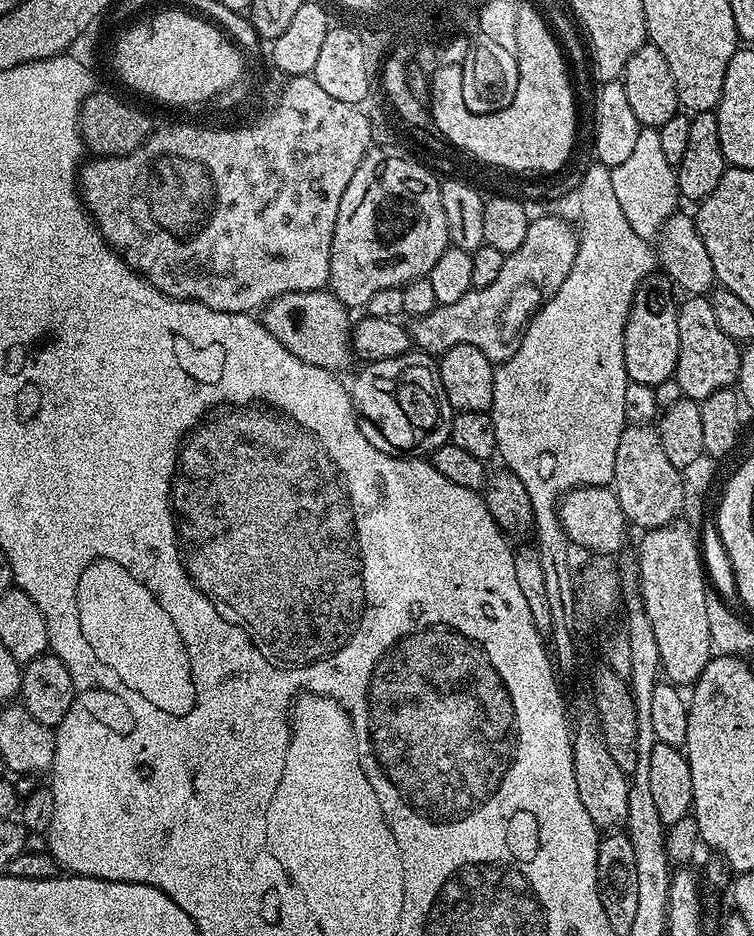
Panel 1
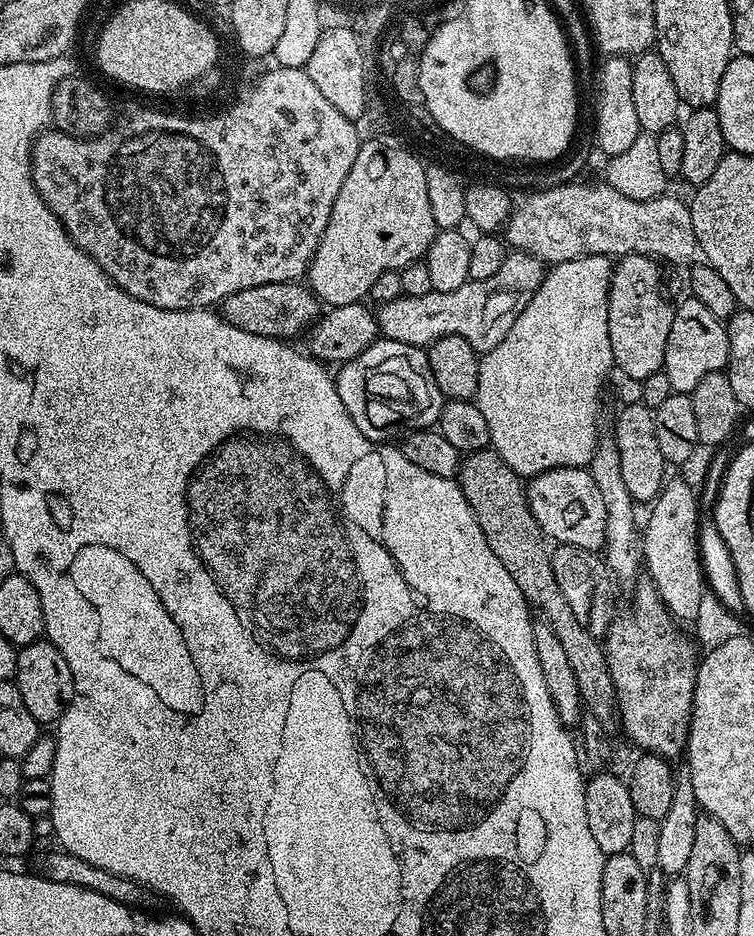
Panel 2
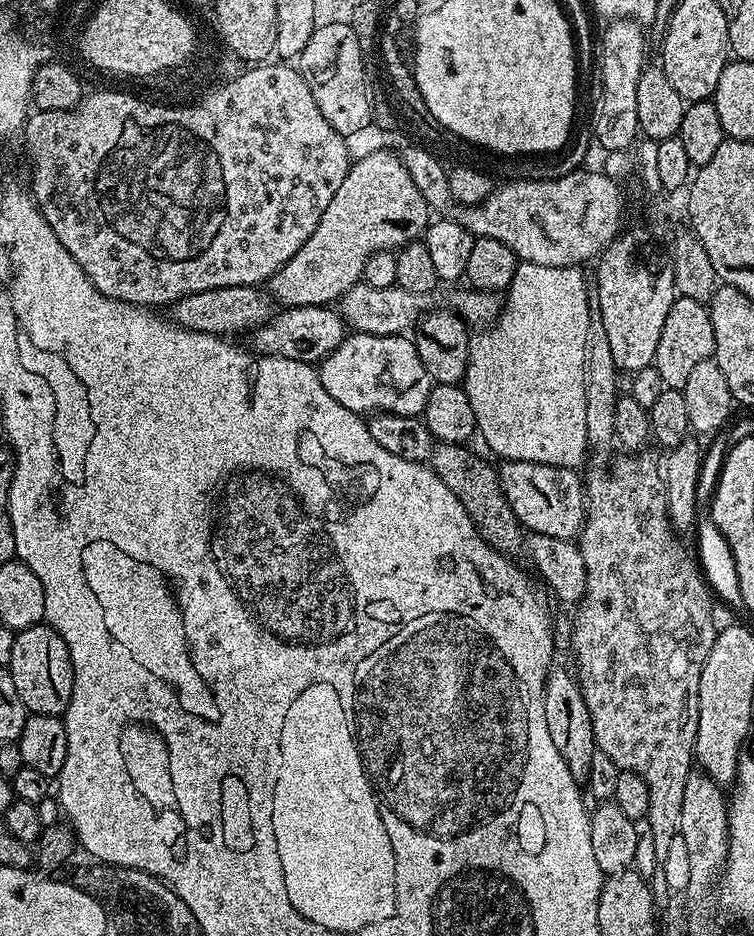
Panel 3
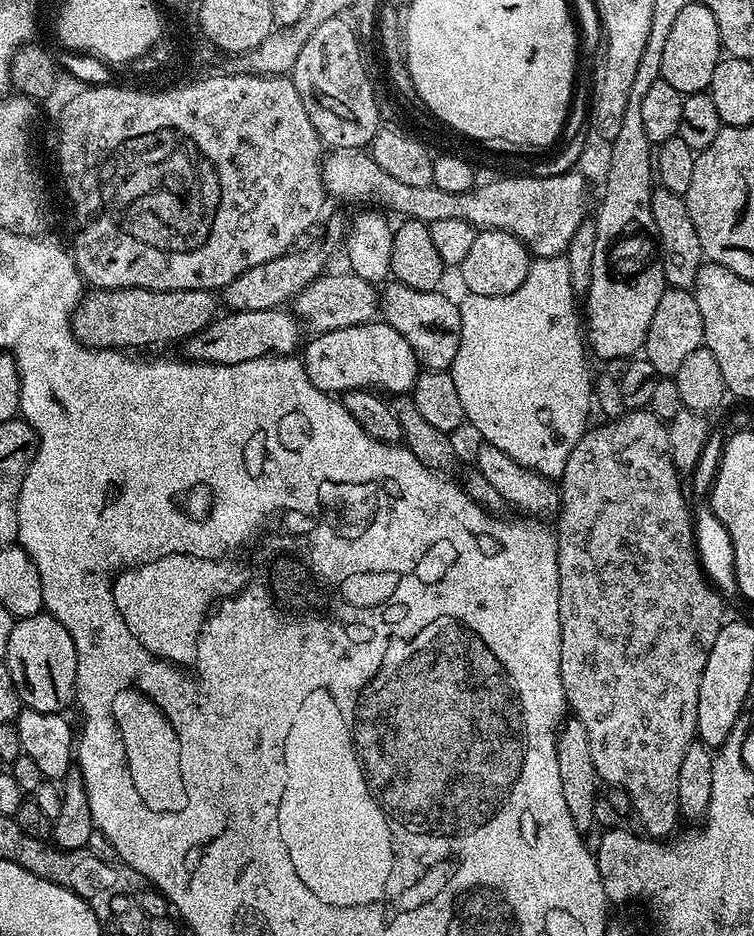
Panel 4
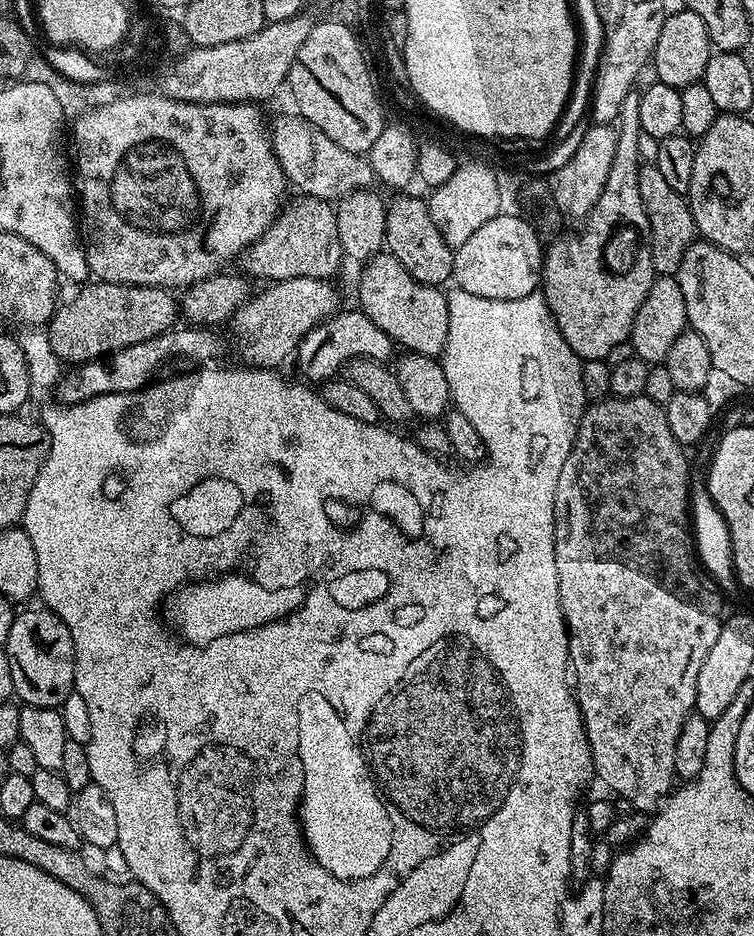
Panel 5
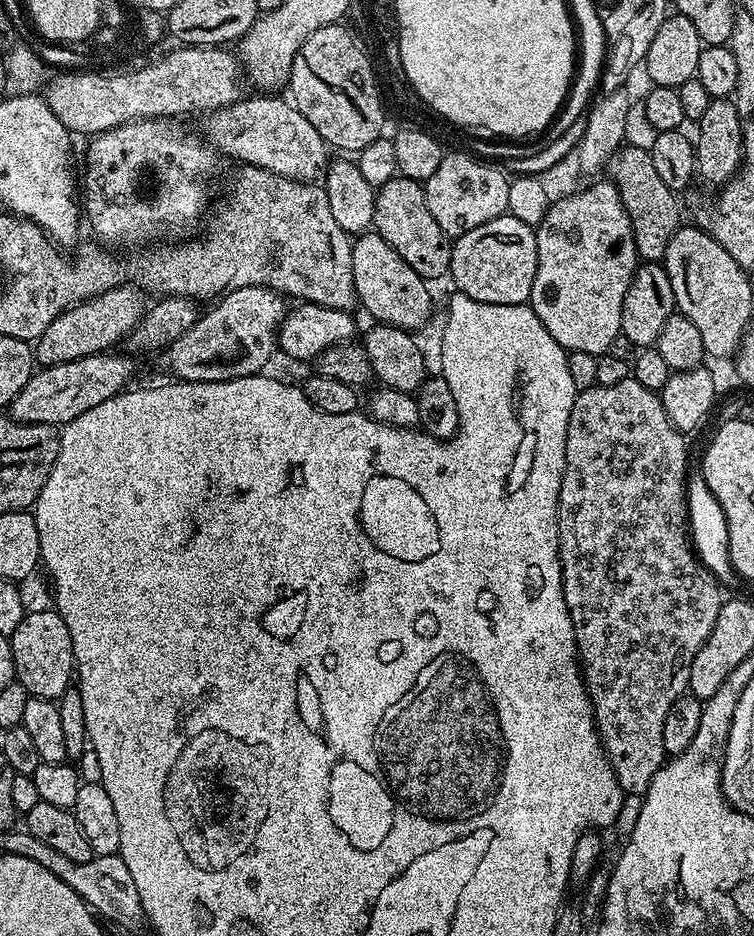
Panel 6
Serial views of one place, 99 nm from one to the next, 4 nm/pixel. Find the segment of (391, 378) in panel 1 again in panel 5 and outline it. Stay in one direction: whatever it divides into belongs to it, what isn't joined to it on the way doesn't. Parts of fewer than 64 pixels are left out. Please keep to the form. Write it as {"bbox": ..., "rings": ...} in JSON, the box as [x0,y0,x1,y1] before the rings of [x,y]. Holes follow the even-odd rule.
{"bbox":[298,310,394,382],"rings":[[[341,310],[335,316],[314,326],[300,339],[298,357],[300,356],[300,368],[304,371],[303,379],[323,382],[333,379],[355,356],[365,356],[371,360],[384,362],[389,359],[387,356],[392,351],[394,351],[392,339],[382,330],[378,330],[378,326],[370,322],[368,315],[359,310],[353,312]]]}

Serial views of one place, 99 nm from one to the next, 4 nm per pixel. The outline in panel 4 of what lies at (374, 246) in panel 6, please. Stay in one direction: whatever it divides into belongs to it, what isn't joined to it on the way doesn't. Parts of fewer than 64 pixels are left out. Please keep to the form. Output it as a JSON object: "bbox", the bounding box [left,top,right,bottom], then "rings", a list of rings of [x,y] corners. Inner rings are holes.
{"bbox":[380,282,462,372],"rings":[[[388,282],[383,285],[380,297],[383,323],[389,324],[394,330],[398,330],[398,334],[402,334],[402,338],[406,338],[406,342],[410,342],[410,346],[416,351],[417,361],[425,369],[433,372],[451,369],[454,354],[458,354],[458,342],[462,334],[462,314],[459,303],[455,299],[452,301],[450,297],[443,296],[442,293],[443,291],[440,290],[423,292],[422,290],[414,290],[405,284]]]}

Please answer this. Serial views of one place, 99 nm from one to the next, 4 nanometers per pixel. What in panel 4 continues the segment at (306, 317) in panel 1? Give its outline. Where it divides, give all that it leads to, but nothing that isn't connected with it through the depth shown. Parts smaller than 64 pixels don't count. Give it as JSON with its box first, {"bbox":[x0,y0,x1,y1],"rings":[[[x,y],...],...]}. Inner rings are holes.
{"bbox":[72,288,218,350],"rings":[[[98,288],[89,291],[80,301],[72,315],[72,334],[80,344],[90,349],[115,348],[117,350],[144,350],[151,344],[168,344],[171,340],[183,342],[198,334],[218,315],[218,300],[211,291],[170,290],[155,292],[145,288]]]}

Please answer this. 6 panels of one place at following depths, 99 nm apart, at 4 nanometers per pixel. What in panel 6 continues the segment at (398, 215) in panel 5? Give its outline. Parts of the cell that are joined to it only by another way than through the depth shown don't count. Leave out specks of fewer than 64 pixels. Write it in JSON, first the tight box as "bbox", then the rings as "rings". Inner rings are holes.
{"bbox":[372,174,453,282],"rings":[[[397,174],[390,182],[376,189],[372,223],[374,231],[383,240],[390,242],[390,246],[394,246],[394,250],[402,257],[402,262],[410,266],[410,270],[414,270],[429,282],[435,282],[439,276],[449,275],[453,241],[444,235],[442,226],[438,226],[438,222],[434,222],[430,215],[421,181]]]}

